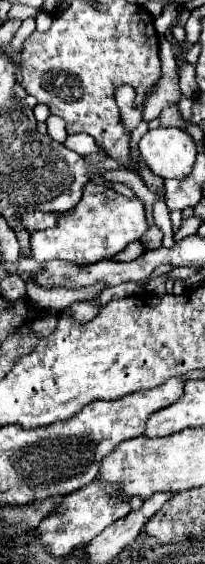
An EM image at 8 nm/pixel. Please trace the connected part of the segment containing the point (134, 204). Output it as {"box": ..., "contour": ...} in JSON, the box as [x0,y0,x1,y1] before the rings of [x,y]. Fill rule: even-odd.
{"box":[30,181,148,265],"contour":[[[88,181],[82,199],[64,215],[58,217],[56,227],[34,231],[30,235],[32,245],[32,257],[38,263],[46,263],[52,259],[86,265],[86,263],[98,263],[102,259],[110,259],[116,253],[120,253],[128,243],[134,239],[142,239],[142,235],[148,231],[148,223],[144,219],[144,203],[140,197],[124,197],[120,191],[104,185]]]}

